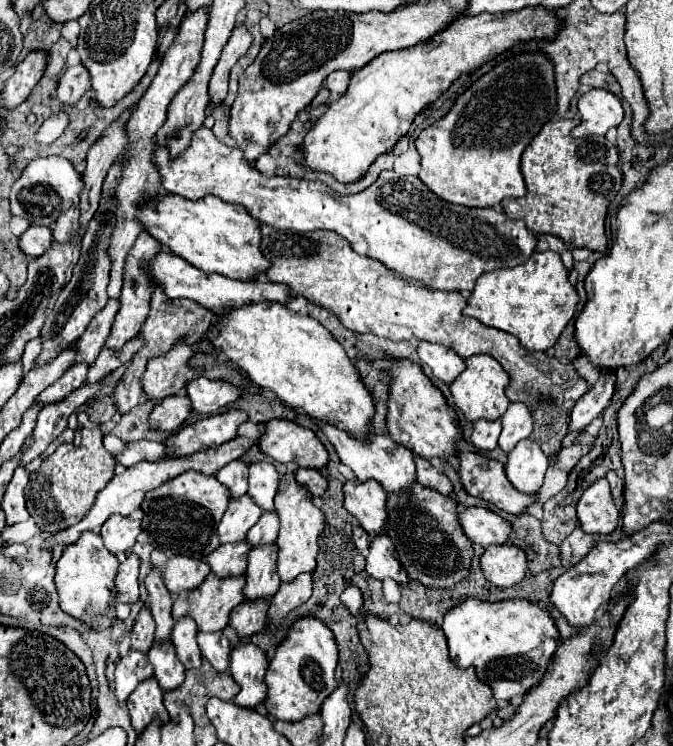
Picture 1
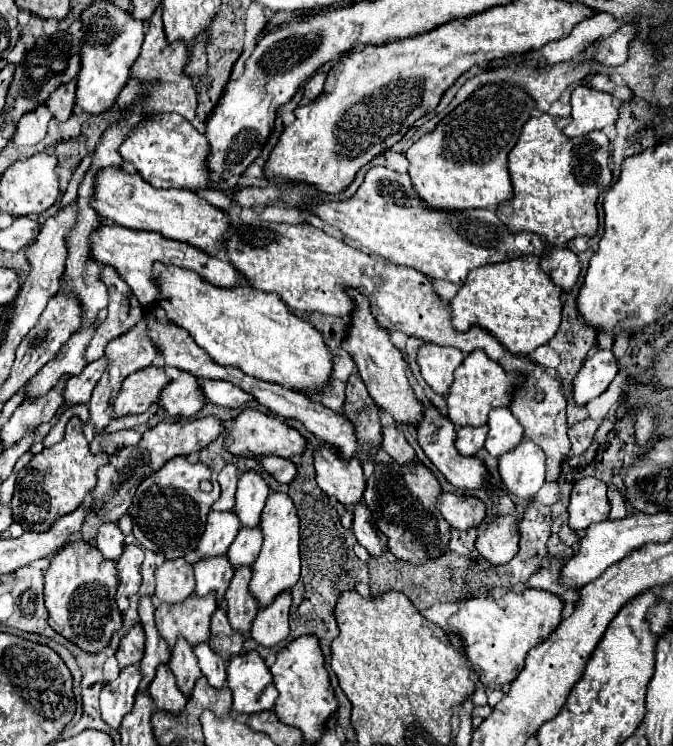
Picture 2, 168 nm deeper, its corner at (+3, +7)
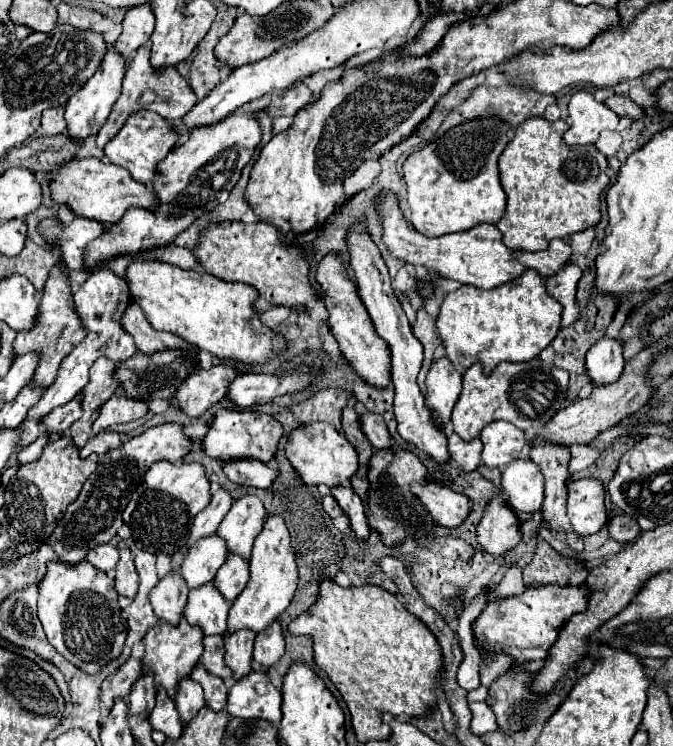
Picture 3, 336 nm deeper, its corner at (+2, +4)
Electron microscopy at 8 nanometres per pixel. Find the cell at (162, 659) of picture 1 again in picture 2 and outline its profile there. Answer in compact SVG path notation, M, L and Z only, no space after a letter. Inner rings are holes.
M160 664L156 670L156 676L148 688L150 696L156 702L156 708L168 710L172 714L180 714L182 708L186 706L186 696L178 690L176 678L170 670L168 664Z

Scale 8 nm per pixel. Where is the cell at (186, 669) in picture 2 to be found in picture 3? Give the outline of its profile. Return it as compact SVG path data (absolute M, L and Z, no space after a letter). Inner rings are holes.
M185 677L185 681L181 681L181 689L177 689L175 705L179 711L181 723L189 723L199 713L199 709L205 705L201 687L191 677Z

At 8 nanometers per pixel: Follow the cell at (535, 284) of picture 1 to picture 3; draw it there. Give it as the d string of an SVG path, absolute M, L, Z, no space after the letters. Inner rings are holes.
M527 269L521 277L489 291L463 285L449 293L441 303L435 327L447 349L447 359L457 369L465 371L481 363L489 375L501 361L525 363L535 359L555 339L559 317L561 305L547 295L541 277L537 277L533 269Z

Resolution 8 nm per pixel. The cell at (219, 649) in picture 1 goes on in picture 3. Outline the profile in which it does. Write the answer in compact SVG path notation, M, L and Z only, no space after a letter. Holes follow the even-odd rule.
M197 665L191 673L193 681L197 681L203 687L205 693L205 705L211 711L223 711L223 707L227 705L227 687L223 683L223 679L219 677L209 677L205 673L205 669L201 669L201 665Z

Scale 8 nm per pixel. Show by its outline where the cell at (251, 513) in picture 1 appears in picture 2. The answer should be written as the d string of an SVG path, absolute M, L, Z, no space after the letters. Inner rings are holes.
M234 510L210 512L208 522L206 522L206 530L200 538L200 546L196 548L200 558L226 554L228 546L232 544L232 540L236 538L240 528L242 528L242 524L240 524L240 518Z

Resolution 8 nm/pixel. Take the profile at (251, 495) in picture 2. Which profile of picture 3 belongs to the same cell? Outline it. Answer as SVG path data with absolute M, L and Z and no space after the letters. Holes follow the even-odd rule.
M245 495L233 503L229 513L223 517L217 535L227 543L227 551L249 559L251 545L261 533L265 523L265 509L253 495Z

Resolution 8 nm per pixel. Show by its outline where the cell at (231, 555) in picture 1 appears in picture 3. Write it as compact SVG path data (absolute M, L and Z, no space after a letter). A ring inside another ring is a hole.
M203 585L201 589L189 591L189 601L185 605L185 619L189 625L201 627L205 635L223 635L227 629L227 611L231 603L217 593L215 585Z

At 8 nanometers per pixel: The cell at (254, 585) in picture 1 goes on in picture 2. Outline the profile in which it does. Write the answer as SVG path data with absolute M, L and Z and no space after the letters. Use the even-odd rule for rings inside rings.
M240 566L234 572L234 578L226 590L226 602L228 602L228 620L234 626L234 630L240 630L248 638L250 622L258 614L258 600L250 592L250 580L252 580L252 568Z

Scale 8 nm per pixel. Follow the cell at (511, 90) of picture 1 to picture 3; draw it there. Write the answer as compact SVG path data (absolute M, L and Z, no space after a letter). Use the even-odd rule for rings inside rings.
M467 121L457 129L445 133L439 141L429 143L427 147L411 153L403 163L403 175L407 181L407 201L409 201L409 221L411 225L425 237L441 237L447 233L467 231L481 223L497 223L505 211L505 191L501 189L497 161L509 143L507 137L509 125L501 125L501 121Z

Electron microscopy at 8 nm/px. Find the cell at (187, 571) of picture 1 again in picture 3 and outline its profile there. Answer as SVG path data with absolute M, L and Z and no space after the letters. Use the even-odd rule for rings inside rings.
M169 573L163 577L151 593L151 607L155 615L169 625L177 625L187 603L187 593L189 589L185 589L185 581L181 581L179 573Z

